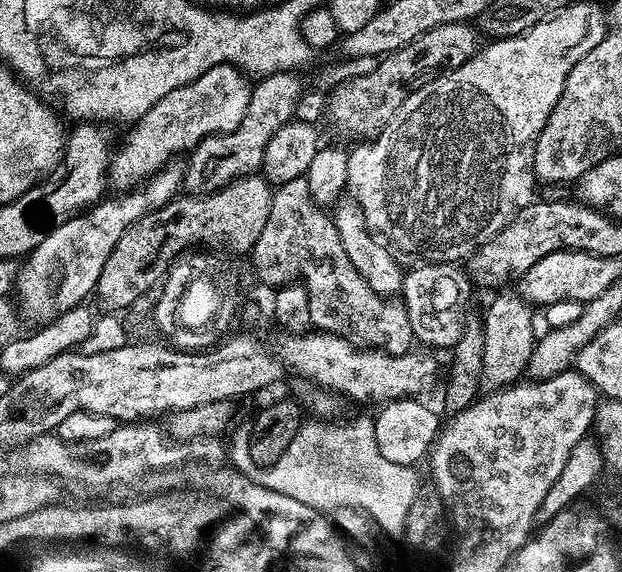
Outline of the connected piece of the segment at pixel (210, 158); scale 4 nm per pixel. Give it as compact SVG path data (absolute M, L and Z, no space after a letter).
M293 71L262 76L258 80L261 82L253 85L251 103L247 103L247 115L243 115L243 123L239 123L239 127L235 127L235 131L230 133L214 133L213 136L202 139L188 156L190 159L187 160L183 186L186 194L213 193L216 189L221 189L241 177L256 174L261 169L267 143L271 143L275 131L294 120L303 92L297 76Z

